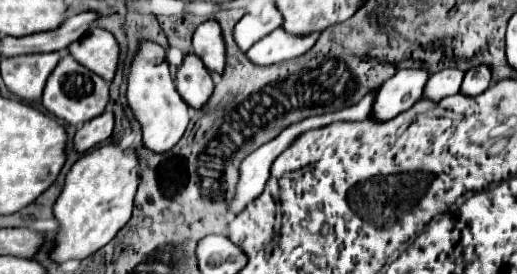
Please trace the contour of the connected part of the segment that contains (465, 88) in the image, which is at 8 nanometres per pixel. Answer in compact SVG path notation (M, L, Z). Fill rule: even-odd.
M479 65L479 67L473 67L473 69L469 69L465 73L465 79L463 79L463 85L461 85L461 93L479 95L489 85L491 85L491 69L487 65Z

